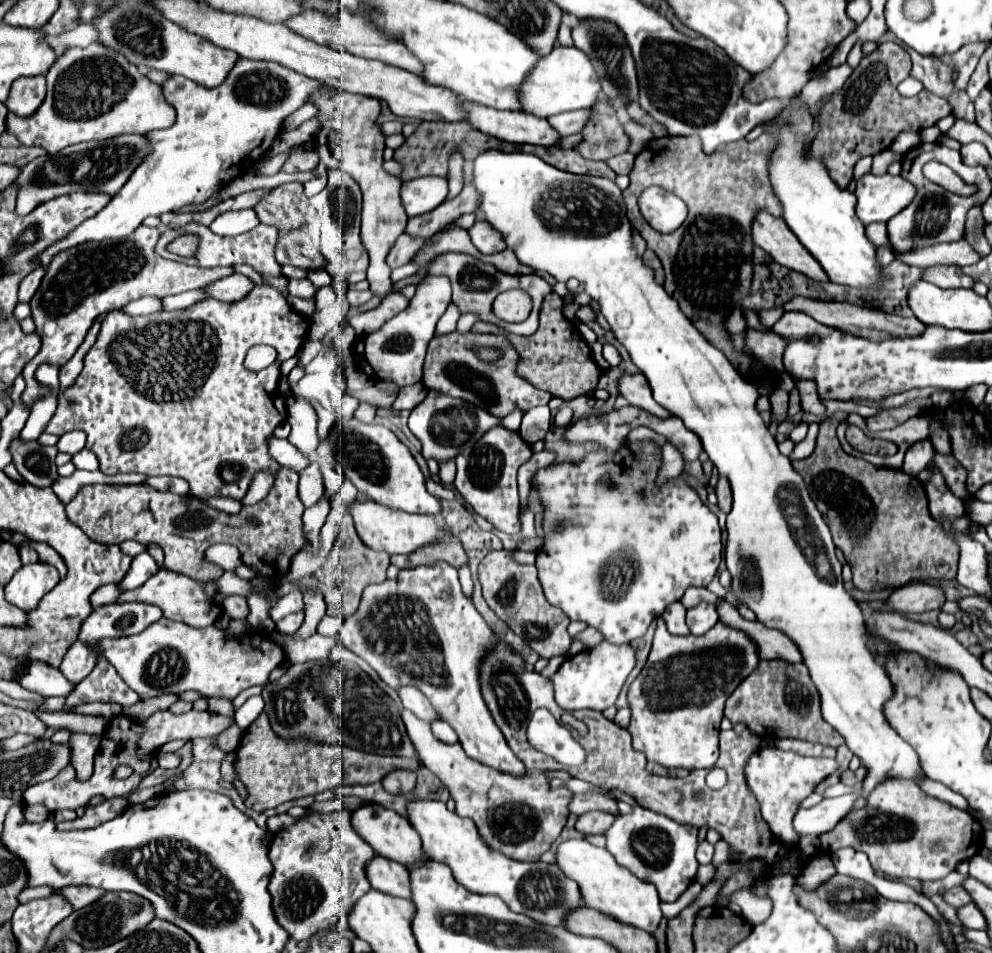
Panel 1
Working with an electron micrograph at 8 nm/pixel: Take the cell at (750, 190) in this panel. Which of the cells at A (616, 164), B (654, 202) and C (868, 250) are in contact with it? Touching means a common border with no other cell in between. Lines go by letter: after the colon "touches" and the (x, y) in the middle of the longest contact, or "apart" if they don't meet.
A: touches (633, 165)
B: touches (673, 194)
C: touches (768, 170)

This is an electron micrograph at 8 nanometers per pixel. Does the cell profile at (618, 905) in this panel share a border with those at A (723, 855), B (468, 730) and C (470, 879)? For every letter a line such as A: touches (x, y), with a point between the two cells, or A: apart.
A: apart
B: apart
C: touches (573, 880)

